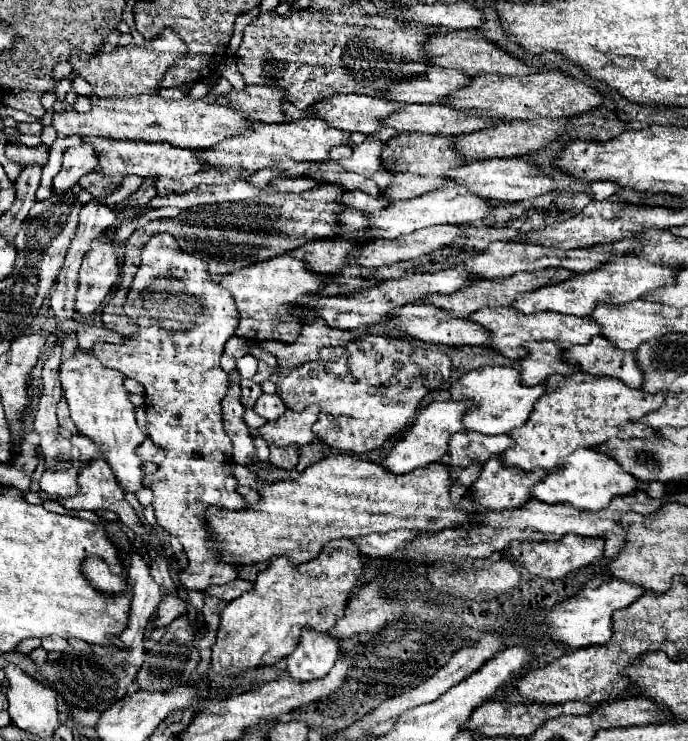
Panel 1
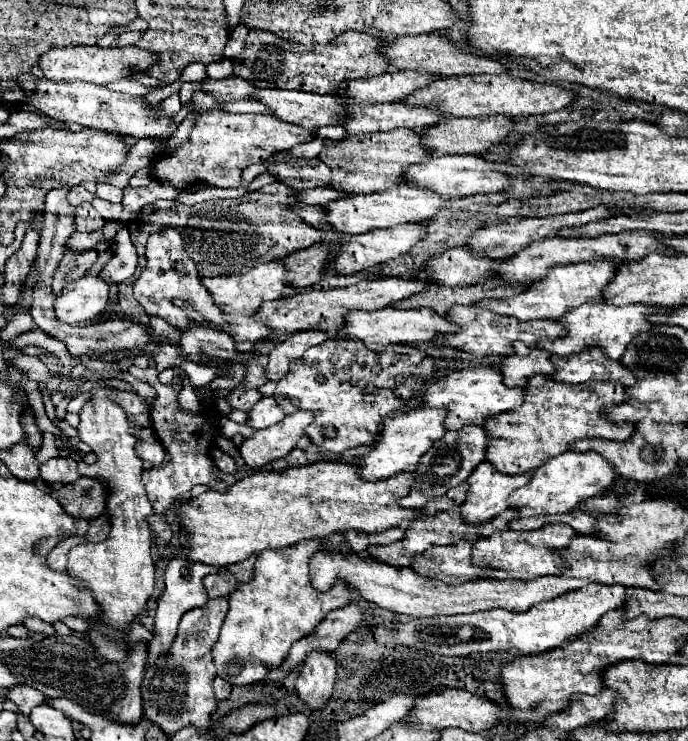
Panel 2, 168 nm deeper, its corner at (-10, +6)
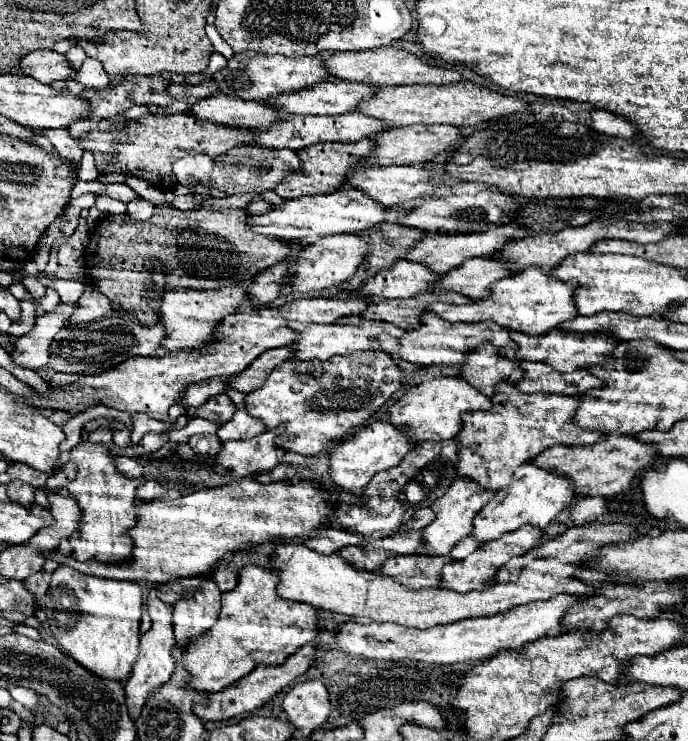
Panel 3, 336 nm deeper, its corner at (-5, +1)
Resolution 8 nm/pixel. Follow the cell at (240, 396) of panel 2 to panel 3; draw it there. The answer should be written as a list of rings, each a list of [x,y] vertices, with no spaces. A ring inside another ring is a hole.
[[[214,395],[200,407],[188,407],[186,415],[188,417],[210,419],[210,421],[216,421],[216,423],[224,423],[236,413],[236,409],[238,407],[232,403],[232,399],[228,395]]]

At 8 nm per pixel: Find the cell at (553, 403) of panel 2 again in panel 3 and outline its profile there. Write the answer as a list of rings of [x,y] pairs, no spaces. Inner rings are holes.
[[[500,383],[498,385],[498,395],[492,397],[494,407],[490,411],[468,411],[464,415],[464,427],[462,435],[458,435],[460,451],[458,451],[458,465],[456,471],[462,477],[470,477],[476,483],[480,483],[484,489],[502,489],[510,485],[510,479],[524,461],[536,459],[544,449],[560,443],[560,445],[590,445],[594,441],[588,441],[588,431],[578,429],[574,425],[574,411],[580,405],[580,397],[570,397],[570,395],[554,395],[554,393],[522,393],[518,387],[512,383]]]

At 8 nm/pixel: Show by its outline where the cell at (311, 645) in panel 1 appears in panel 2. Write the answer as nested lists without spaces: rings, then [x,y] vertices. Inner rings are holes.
[[[313,650],[301,666],[295,690],[309,710],[323,710],[333,696],[337,662],[329,652]]]

